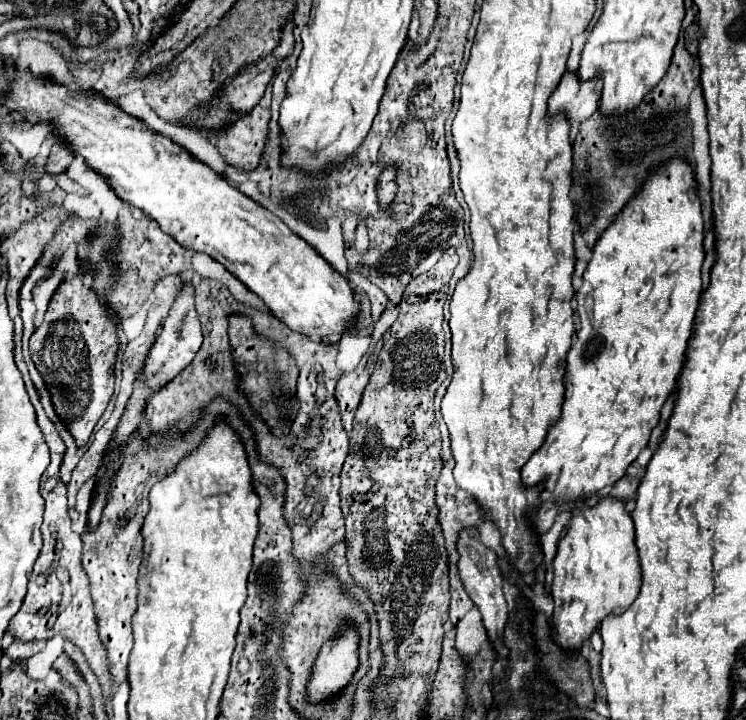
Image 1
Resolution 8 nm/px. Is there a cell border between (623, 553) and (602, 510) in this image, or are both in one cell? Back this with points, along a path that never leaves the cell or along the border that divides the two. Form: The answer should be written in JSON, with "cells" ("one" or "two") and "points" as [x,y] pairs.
{"cells":"one","points":[[613,532]]}

